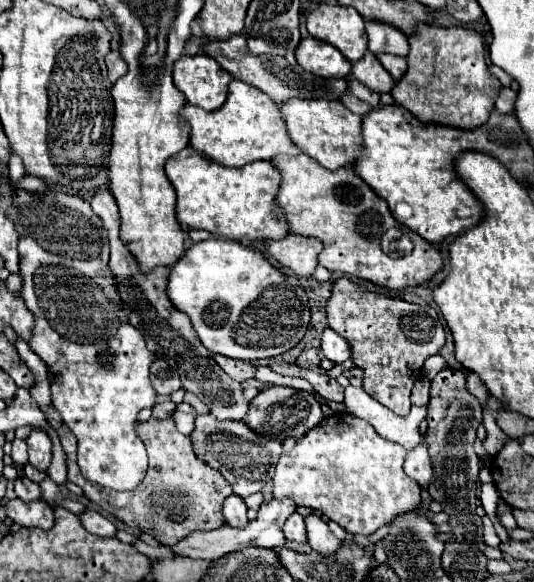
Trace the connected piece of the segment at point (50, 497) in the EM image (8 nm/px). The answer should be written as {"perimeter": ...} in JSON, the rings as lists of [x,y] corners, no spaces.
{"perimeter":[[[45,478],[43,482],[41,482],[41,488],[43,488],[43,500],[47,502],[47,504],[55,504],[55,500],[59,498],[59,490],[57,490],[57,484],[55,482],[51,482],[51,478]]]}

